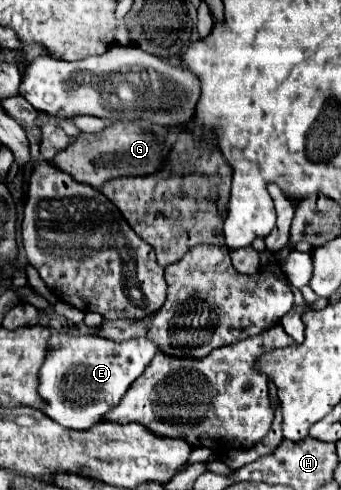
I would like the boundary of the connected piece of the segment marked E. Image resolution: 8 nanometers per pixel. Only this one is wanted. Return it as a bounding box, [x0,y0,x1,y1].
[39,333,159,431]

